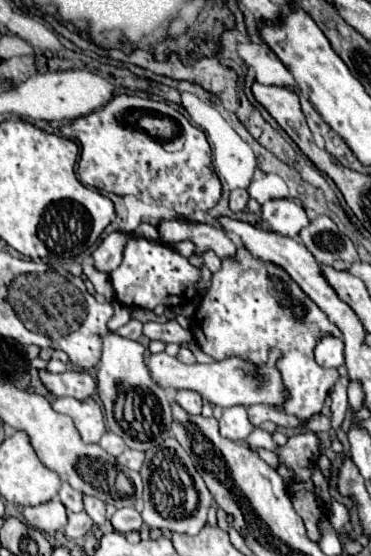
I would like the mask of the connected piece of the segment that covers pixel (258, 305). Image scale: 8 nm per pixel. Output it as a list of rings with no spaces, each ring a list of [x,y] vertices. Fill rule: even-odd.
[[[245,247],[237,249],[235,259],[223,259],[223,267],[213,275],[213,283],[193,317],[191,333],[203,353],[217,361],[239,355],[253,363],[265,363],[269,349],[279,349],[283,355],[277,361],[277,369],[291,391],[285,411],[303,421],[321,413],[325,397],[339,379],[337,369],[317,365],[313,347],[325,335],[341,337],[341,329],[327,319],[281,267],[253,259]]]

